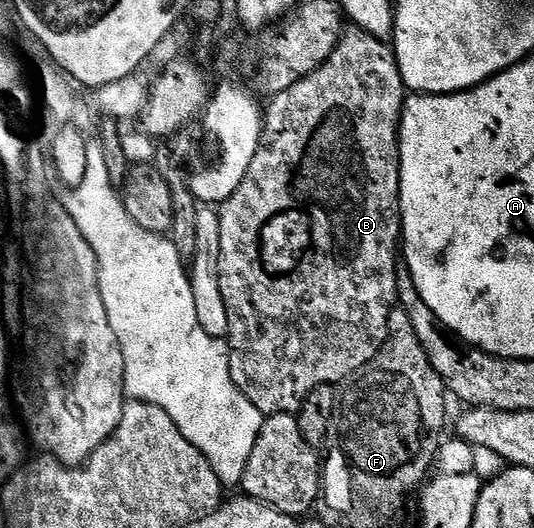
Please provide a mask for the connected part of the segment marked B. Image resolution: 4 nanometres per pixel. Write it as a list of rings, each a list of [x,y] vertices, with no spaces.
[[[353,25],[347,26],[346,30],[342,32],[340,45],[334,50],[332,57],[328,57],[328,61],[324,65],[320,65],[320,69],[316,69],[316,73],[312,73],[308,77],[296,81],[296,85],[292,85],[292,89],[273,96],[271,103],[274,104],[271,105],[270,111],[268,107],[268,112],[264,117],[264,127],[269,134],[271,131],[274,136],[271,139],[269,136],[268,142],[259,150],[258,156],[254,158],[244,181],[238,186],[238,190],[221,204],[222,217],[218,221],[218,227],[222,233],[222,261],[220,263],[222,269],[222,275],[220,274],[222,295],[226,298],[226,305],[230,308],[233,318],[237,322],[238,319],[242,322],[242,331],[246,334],[246,383],[244,379],[246,396],[250,398],[252,405],[256,405],[256,409],[264,417],[294,415],[301,411],[306,398],[316,389],[327,385],[338,385],[341,379],[347,378],[346,380],[349,380],[351,377],[357,376],[359,372],[369,367],[374,358],[378,356],[379,351],[385,347],[387,339],[390,338],[390,315],[396,310],[396,304],[399,302],[398,285],[400,274],[398,275],[398,267],[400,271],[400,244],[402,242],[402,202],[400,201],[402,162],[400,161],[400,149],[398,148],[398,130],[402,127],[402,106],[405,105],[407,98],[408,88],[398,68],[393,46],[389,42],[376,38],[372,33],[362,31]]]

